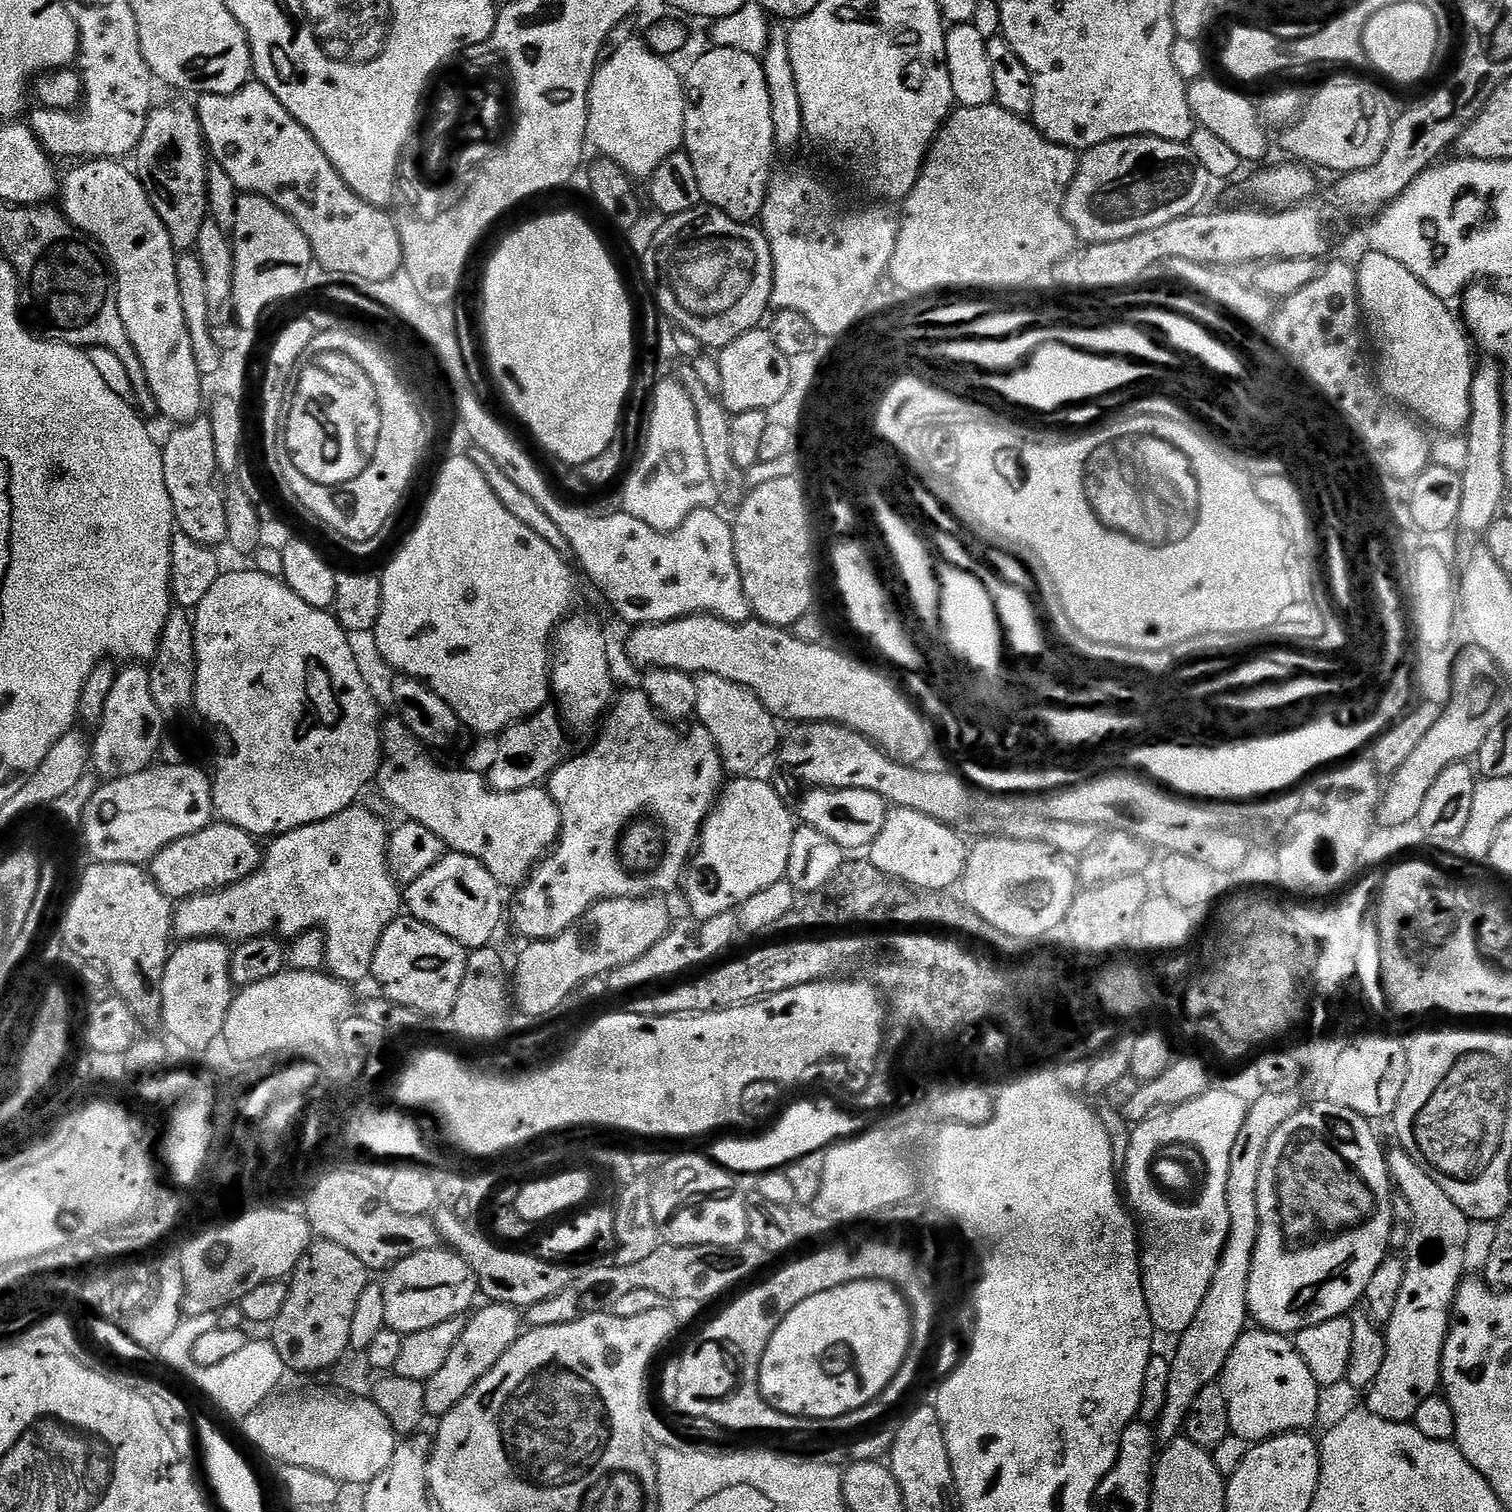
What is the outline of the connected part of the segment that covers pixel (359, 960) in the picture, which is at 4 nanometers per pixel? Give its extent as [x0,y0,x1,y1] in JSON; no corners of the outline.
[172,806,402,986]

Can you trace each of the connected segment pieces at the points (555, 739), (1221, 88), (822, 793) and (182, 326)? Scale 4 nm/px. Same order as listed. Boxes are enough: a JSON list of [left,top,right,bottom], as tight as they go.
[[486,706,569,792],[1187,79,1268,161],[798,788,889,850],[58,158,206,426]]

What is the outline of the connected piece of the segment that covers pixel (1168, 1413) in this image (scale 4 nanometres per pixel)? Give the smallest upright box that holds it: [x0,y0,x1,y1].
[1154,1090,1302,1442]

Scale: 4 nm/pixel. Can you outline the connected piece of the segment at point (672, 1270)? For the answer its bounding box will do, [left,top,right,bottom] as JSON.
[526,1242,766,1328]

